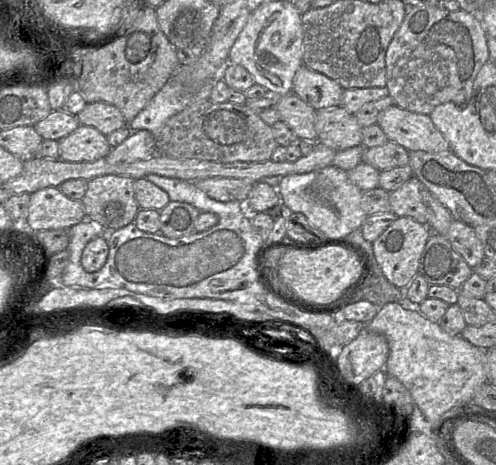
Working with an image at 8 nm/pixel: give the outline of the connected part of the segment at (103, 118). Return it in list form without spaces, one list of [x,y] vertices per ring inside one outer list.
[[[105,102],[87,103],[77,118],[81,125],[93,127],[105,136],[127,126],[119,109]]]

